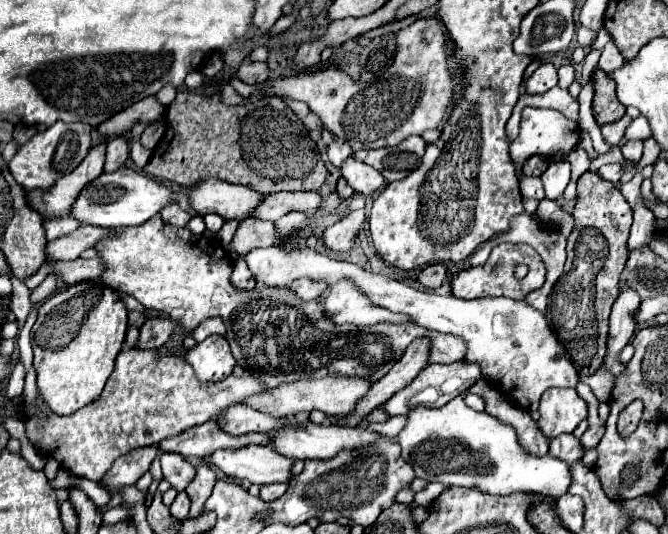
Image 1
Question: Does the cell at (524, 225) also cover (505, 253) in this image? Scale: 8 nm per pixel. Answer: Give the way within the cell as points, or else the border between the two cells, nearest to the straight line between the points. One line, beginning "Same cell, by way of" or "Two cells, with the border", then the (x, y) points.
Two cells, with the border (471, 266), (484, 267), (487, 265), (491, 251), (500, 244), (512, 243), (531, 246), (542, 257), (547, 274), (542, 289), (528, 294), (525, 300)

